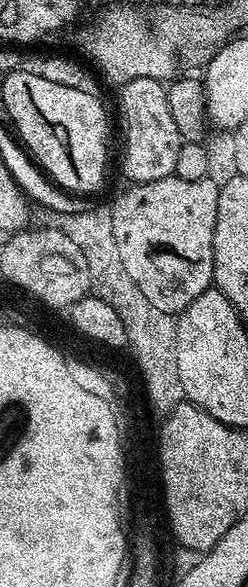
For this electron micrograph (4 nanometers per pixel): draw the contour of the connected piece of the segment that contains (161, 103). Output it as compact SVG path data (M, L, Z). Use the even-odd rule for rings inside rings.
M159 79L127 80L128 84L120 91L120 123L124 126L124 171L132 183L158 181L173 174L178 161L178 149L182 142L178 133L178 125L174 125L174 117L170 117L167 86Z

